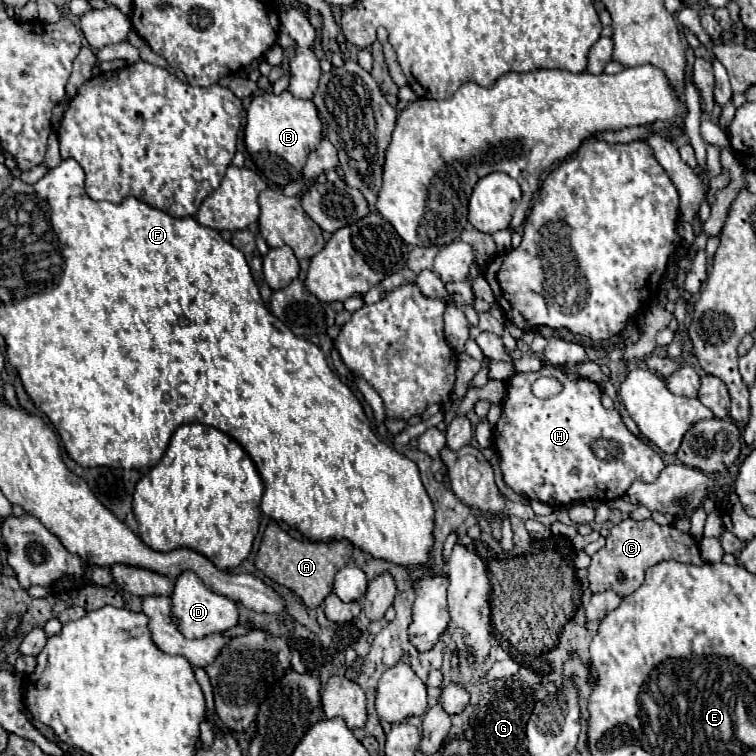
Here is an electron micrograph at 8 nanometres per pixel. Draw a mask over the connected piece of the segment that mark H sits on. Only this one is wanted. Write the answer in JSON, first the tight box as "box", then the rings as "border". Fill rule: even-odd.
{"box":[493,366,665,508],"border":[[[547,366],[529,374],[513,374],[507,380],[507,394],[503,398],[501,410],[503,414],[495,424],[493,444],[501,458],[503,478],[507,486],[513,488],[513,492],[529,500],[541,500],[553,508],[571,506],[573,502],[583,502],[583,500],[609,502],[621,498],[627,492],[627,488],[633,484],[633,480],[641,480],[649,484],[657,480],[661,468],[665,468],[661,456],[627,430],[615,408],[611,410],[603,408],[601,388],[595,382],[585,378],[571,382],[559,368]],[[541,376],[551,376],[559,380],[563,384],[563,390],[547,400],[537,398],[531,392],[531,386]]]}

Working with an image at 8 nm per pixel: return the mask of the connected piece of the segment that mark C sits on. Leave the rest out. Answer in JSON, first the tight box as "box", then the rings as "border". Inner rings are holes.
{"box":[587,518,705,596],"border":[[[625,518],[609,530],[607,544],[597,554],[591,556],[591,564],[587,568],[589,588],[593,594],[613,590],[619,596],[627,596],[643,584],[645,570],[663,560],[677,560],[695,566],[705,564],[705,560],[699,554],[697,542],[687,532],[681,532],[675,526],[661,526],[651,518],[649,520]]]}

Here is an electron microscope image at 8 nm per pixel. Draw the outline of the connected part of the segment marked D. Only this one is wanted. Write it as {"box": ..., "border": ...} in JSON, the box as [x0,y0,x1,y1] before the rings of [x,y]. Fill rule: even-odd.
{"box":[173,570,239,638],"border":[[[187,570],[183,572],[177,582],[175,582],[175,590],[173,590],[173,618],[177,620],[179,630],[187,636],[187,638],[205,638],[209,634],[215,632],[227,632],[229,628],[233,628],[239,622],[239,610],[237,604],[225,596],[219,596],[215,592],[211,592],[201,578]]]}

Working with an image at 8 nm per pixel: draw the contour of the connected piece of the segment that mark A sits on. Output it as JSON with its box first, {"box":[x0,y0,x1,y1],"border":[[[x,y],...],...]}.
{"box":[255,522,353,608],"border":[[[269,522],[261,540],[261,546],[255,556],[255,566],[265,572],[277,584],[285,584],[291,588],[305,606],[317,608],[327,594],[333,590],[333,578],[337,570],[341,570],[351,560],[353,546],[349,540],[329,540],[329,542],[301,542],[289,536],[285,530],[279,528],[277,522]]]}

